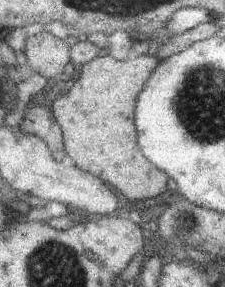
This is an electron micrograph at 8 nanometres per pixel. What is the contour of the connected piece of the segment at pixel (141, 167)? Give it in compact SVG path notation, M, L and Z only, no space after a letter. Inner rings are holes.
M110 54L93 57L80 61L81 71L72 87L66 93L59 93L51 102L52 114L56 123L62 127L62 139L64 149L71 158L73 164L79 169L84 169L96 177L100 177L106 185L116 189L116 195L127 202L131 207L142 206L142 203L149 203L158 195L166 195L168 191L168 175L154 167L148 161L138 145L138 133L136 133L136 105L140 92L152 77L152 74L160 65L161 59L157 54L133 55L128 61L118 61Z

